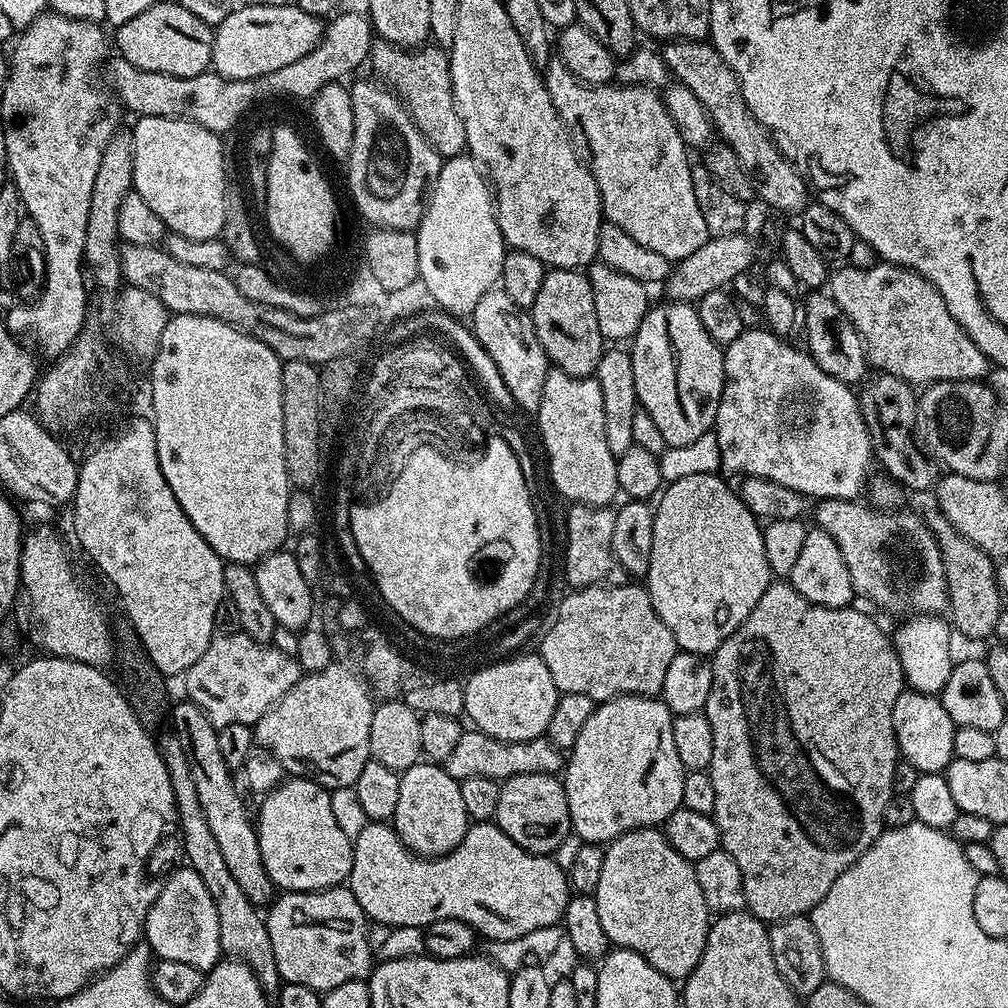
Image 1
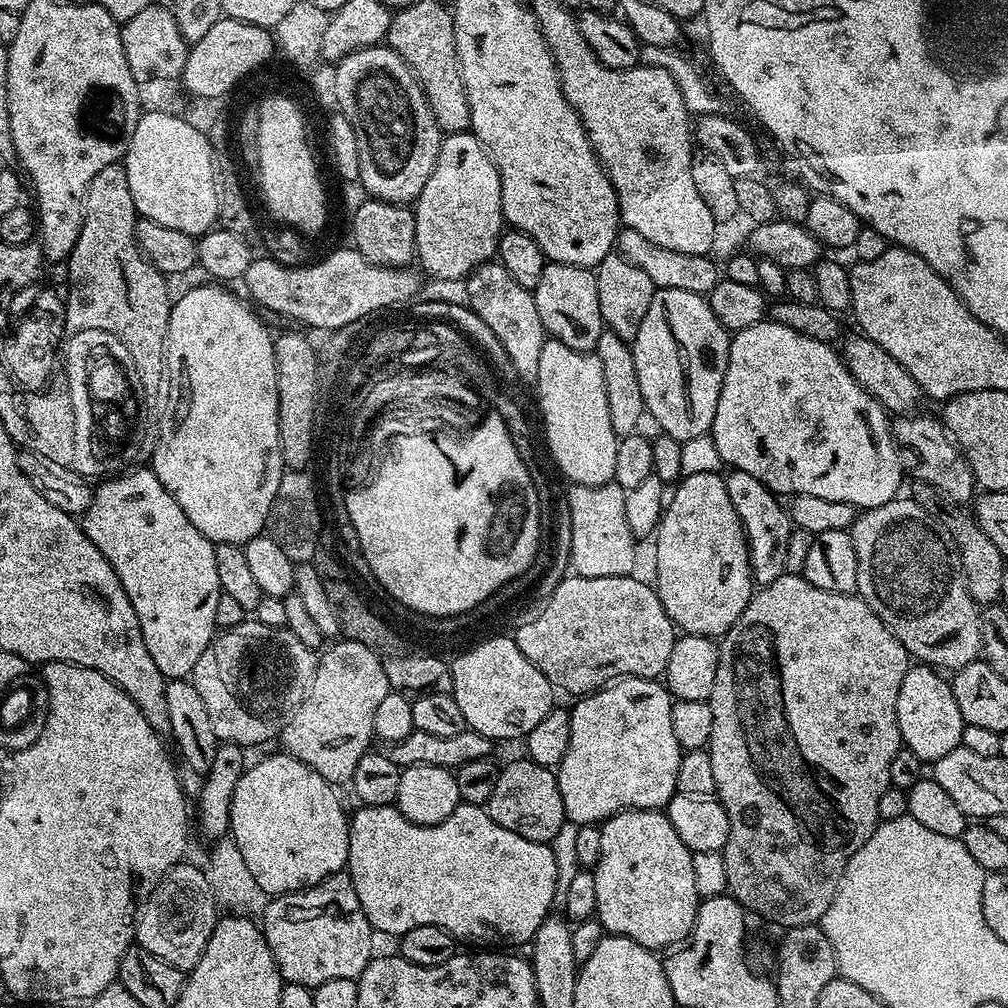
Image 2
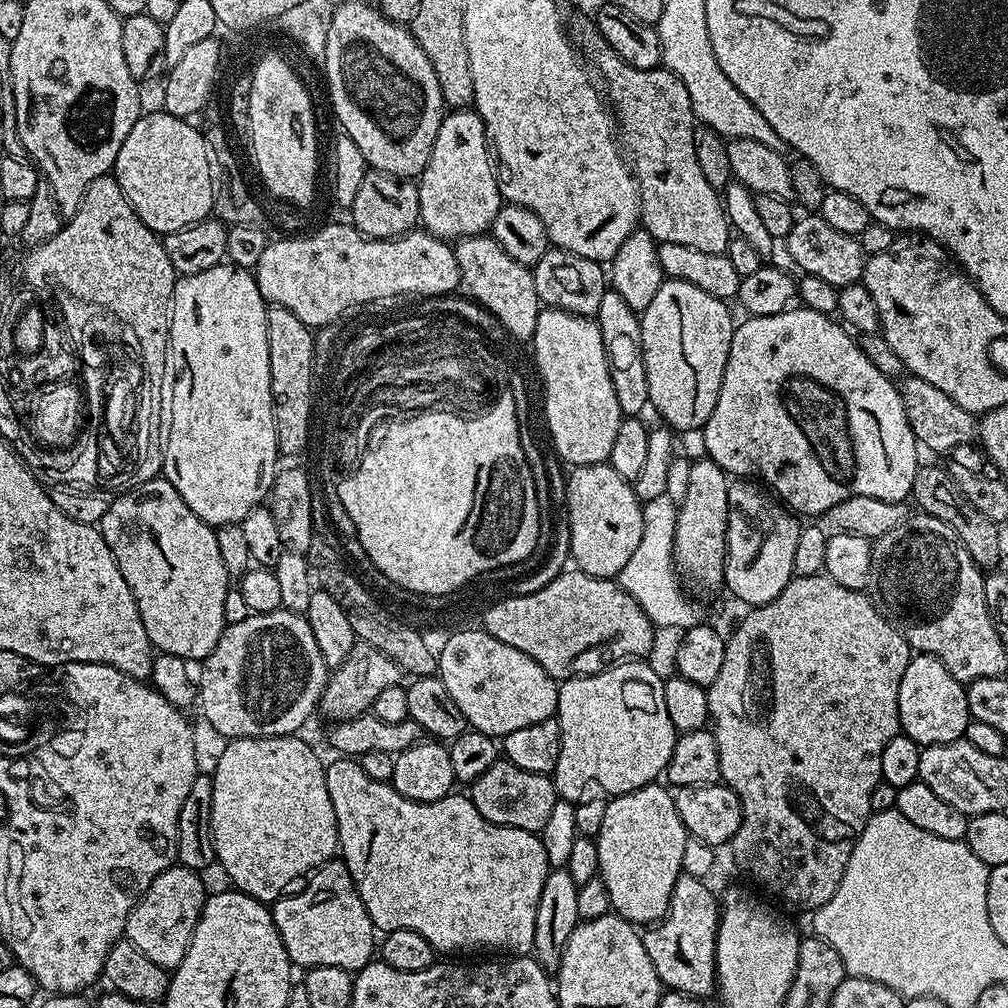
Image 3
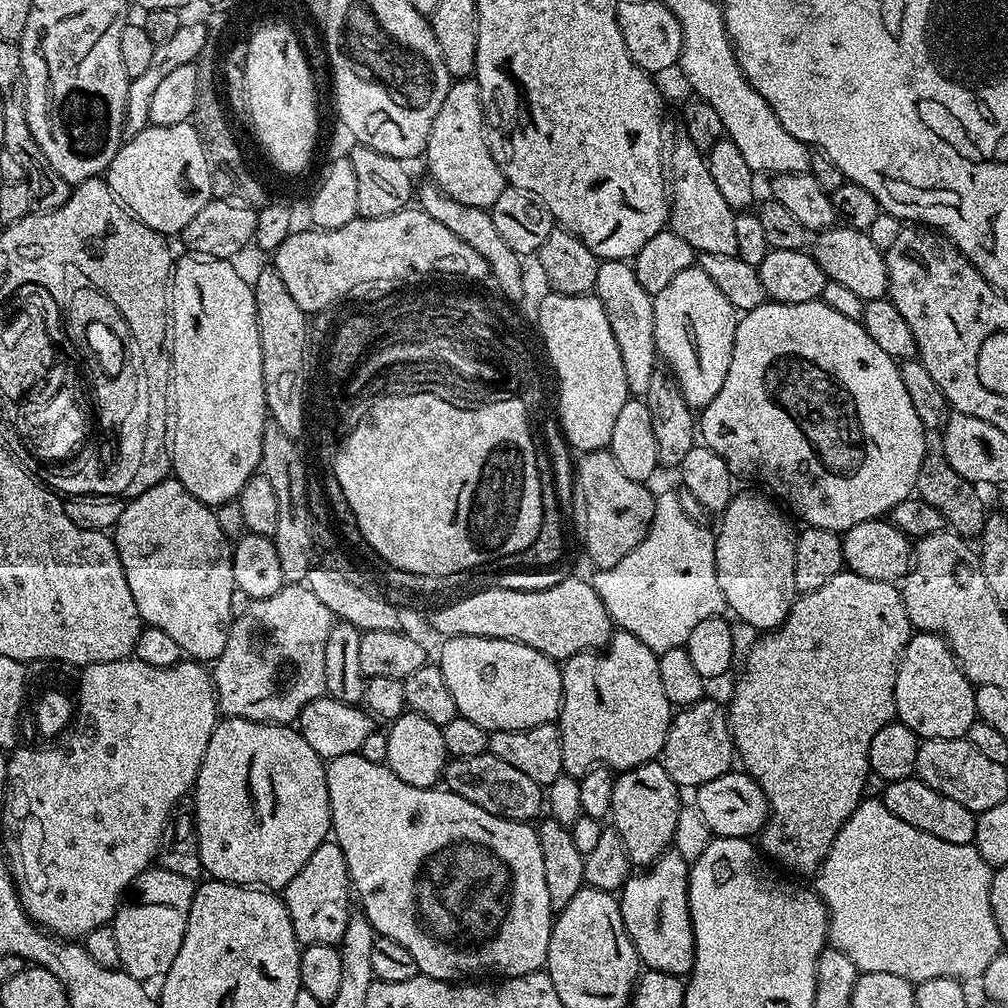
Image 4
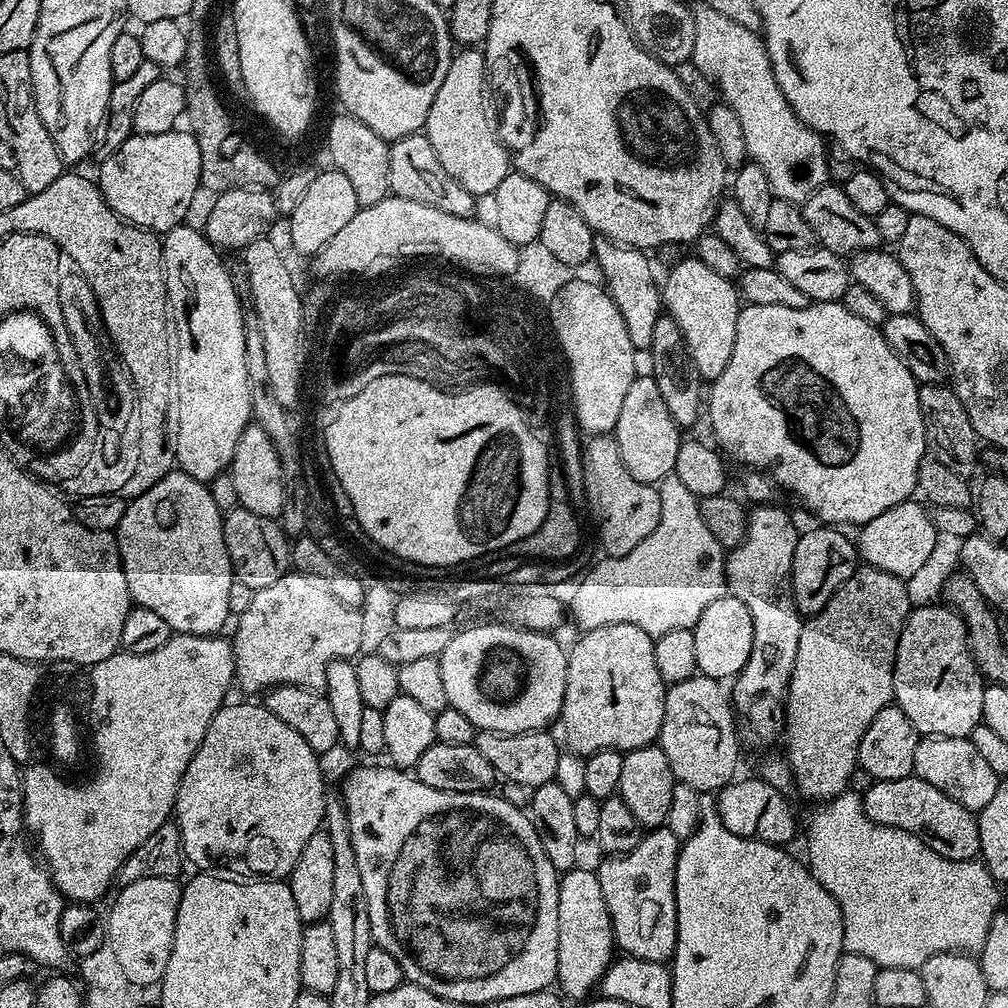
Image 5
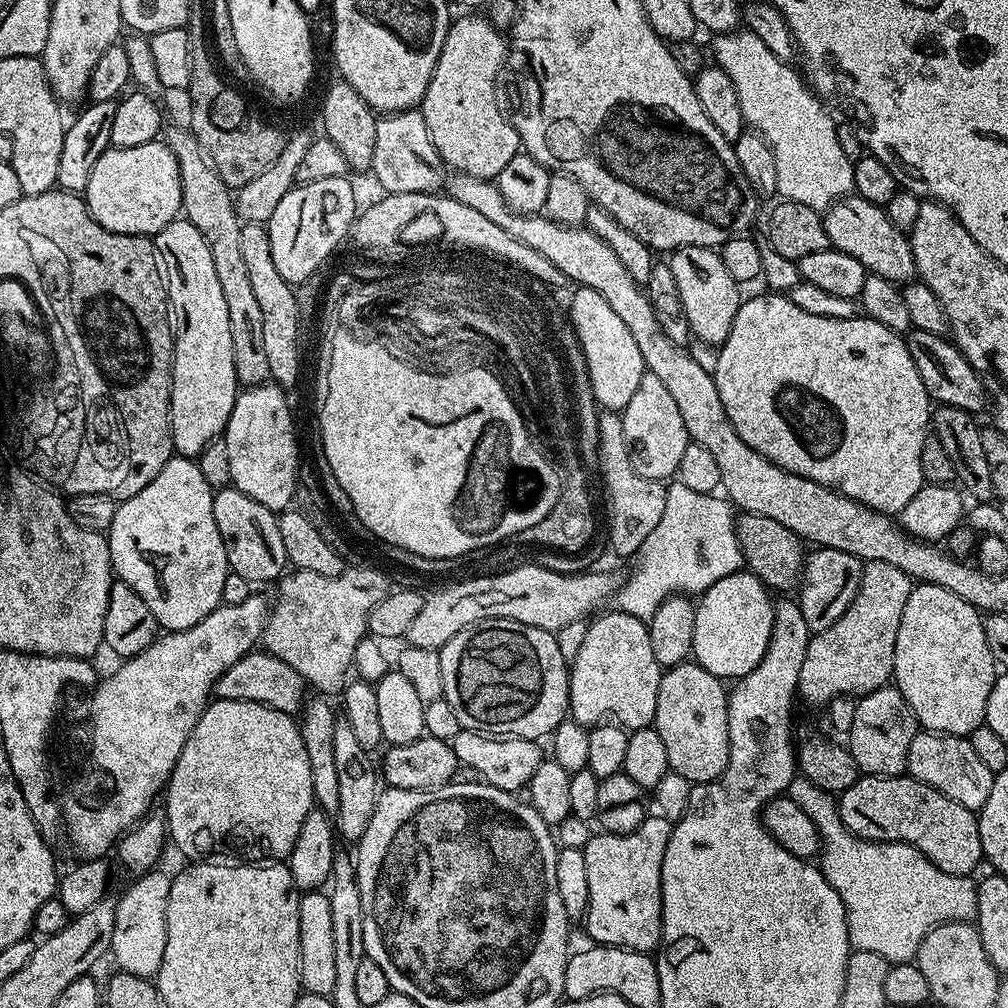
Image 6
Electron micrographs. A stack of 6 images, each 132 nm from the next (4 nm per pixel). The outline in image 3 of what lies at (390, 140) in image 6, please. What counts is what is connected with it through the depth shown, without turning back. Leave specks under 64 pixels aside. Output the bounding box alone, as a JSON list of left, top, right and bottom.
[454,234,542,341]

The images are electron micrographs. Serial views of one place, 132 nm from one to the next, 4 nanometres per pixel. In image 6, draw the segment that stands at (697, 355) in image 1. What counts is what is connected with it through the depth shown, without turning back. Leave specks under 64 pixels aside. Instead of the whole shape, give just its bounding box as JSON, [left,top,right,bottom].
[667,246,742,344]

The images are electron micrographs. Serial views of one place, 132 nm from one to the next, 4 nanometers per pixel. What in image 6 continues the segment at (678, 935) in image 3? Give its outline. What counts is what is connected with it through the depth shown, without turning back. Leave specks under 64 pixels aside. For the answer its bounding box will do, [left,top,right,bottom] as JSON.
[582,816,673,953]

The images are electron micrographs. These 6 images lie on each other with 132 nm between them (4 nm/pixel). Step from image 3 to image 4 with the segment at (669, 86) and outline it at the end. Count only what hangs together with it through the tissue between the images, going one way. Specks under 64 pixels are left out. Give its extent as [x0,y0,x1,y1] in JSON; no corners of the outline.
[666,138,736,255]

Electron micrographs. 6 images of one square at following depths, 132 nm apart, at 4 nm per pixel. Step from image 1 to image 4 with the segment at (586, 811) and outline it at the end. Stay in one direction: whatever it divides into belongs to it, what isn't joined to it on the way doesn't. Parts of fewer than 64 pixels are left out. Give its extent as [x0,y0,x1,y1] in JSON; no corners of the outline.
[558,630,674,778]

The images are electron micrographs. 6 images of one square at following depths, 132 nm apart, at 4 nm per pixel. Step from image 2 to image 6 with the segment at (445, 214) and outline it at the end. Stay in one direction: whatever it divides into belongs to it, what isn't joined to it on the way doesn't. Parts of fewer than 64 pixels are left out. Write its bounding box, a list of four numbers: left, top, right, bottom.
[422,14,521,178]

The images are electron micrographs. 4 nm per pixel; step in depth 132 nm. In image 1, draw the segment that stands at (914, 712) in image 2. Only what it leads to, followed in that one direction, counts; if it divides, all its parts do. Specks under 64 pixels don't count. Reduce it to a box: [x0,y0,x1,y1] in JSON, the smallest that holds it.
[892,690,957,772]

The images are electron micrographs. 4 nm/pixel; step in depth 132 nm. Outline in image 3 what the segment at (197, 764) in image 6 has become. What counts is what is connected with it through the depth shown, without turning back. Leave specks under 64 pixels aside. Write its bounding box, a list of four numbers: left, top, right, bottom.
[210,735,340,902]

